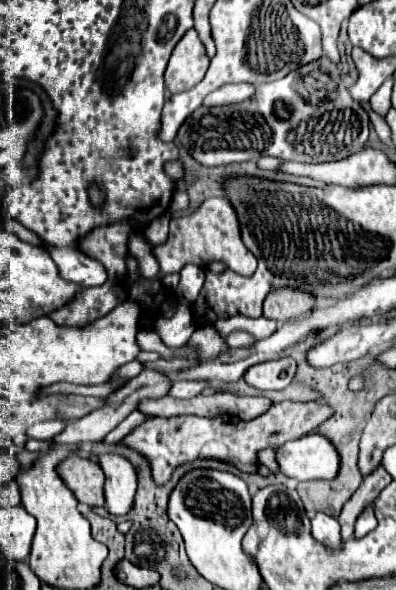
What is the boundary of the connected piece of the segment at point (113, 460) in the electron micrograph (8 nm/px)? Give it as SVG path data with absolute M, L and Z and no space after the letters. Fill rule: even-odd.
M102 454L100 466L106 474L104 484L104 508L112 516L126 516L134 506L136 496L136 472L132 464L116 454Z

